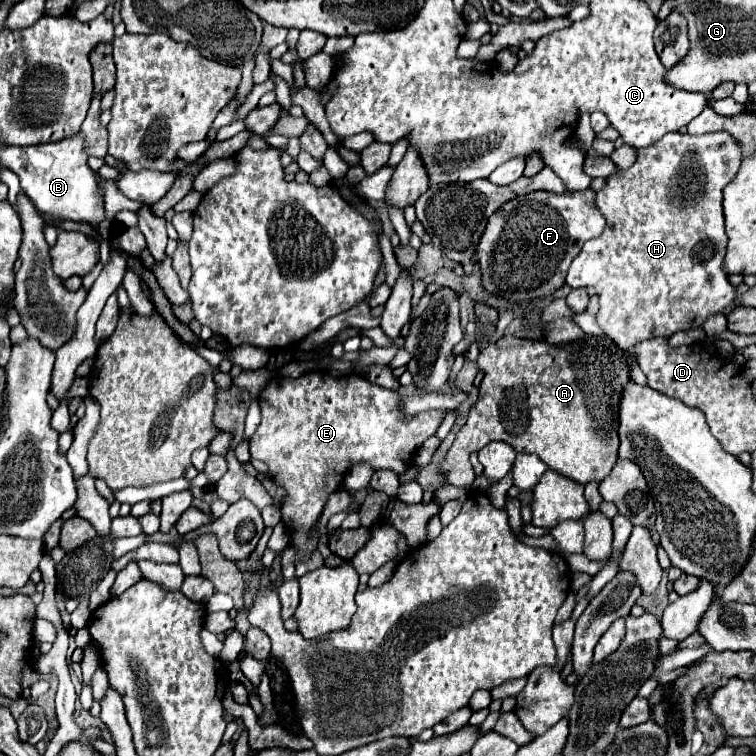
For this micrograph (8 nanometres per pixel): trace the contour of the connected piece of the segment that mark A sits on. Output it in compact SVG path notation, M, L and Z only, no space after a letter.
M513 335L501 337L495 343L485 341L477 359L479 369L485 373L479 385L479 401L471 407L467 423L457 433L453 447L443 461L441 469L445 473L445 481L461 489L471 489L477 475L469 463L469 453L479 451L491 441L505 441L517 453L535 453L543 463L549 465L549 469L559 471L577 483L605 479L617 463L619 399L625 385L631 383L629 369L633 361L637 361L633 351L619 351L615 341L595 335L587 335L579 341L563 345L551 345L545 339L521 339Z

